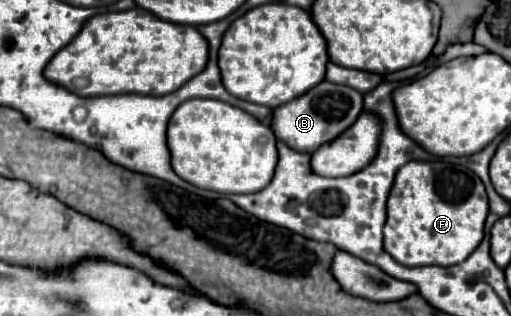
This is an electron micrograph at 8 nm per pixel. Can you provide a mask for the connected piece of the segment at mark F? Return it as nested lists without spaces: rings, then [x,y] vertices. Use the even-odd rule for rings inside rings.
[[[411,161],[397,171],[387,201],[385,251],[407,267],[457,265],[483,239],[487,211],[485,187],[473,171],[445,161]]]

